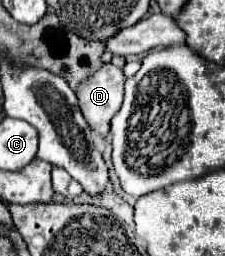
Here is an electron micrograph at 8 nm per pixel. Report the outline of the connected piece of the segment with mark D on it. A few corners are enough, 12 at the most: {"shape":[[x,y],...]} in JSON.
{"shape":[[105,63],[75,89],[89,129],[107,137],[127,77]]}

